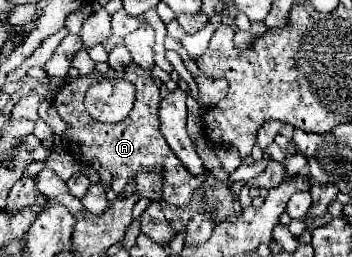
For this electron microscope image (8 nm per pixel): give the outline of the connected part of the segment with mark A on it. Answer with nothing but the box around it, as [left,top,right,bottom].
[54,63,204,207]

